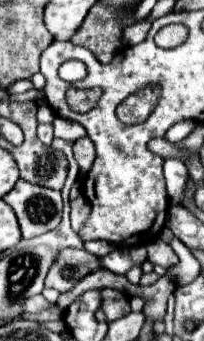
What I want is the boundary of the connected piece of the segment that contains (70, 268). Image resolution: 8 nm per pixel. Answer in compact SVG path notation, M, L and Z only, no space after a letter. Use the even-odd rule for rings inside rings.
M64 248L46 276L46 288L68 292L78 280L98 268L98 258L94 254L88 254L84 248Z

